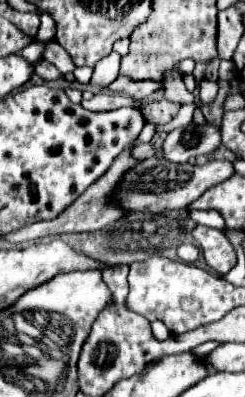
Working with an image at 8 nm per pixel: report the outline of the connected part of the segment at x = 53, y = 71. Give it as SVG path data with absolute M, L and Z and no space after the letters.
M44 59L36 66L35 73L45 80L56 80L62 76L54 65Z

